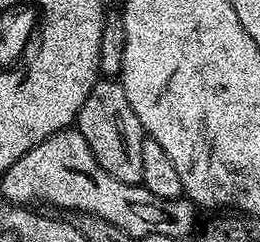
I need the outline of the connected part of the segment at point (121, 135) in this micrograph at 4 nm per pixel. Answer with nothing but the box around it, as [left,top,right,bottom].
[77,77,145,184]

